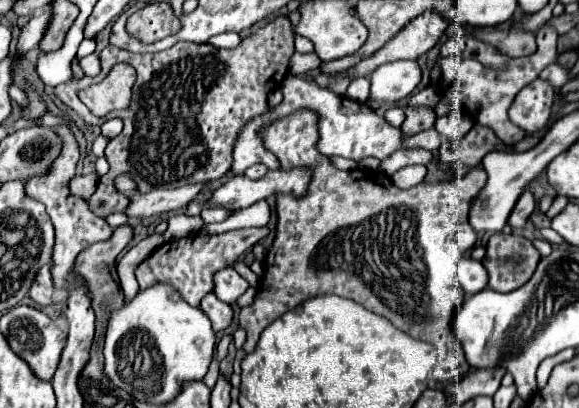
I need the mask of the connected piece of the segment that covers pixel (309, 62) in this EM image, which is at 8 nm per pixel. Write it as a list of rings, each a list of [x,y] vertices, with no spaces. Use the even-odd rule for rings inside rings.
[[[295,52],[291,56],[291,70],[315,70],[321,64],[321,60],[315,54],[299,54]]]

